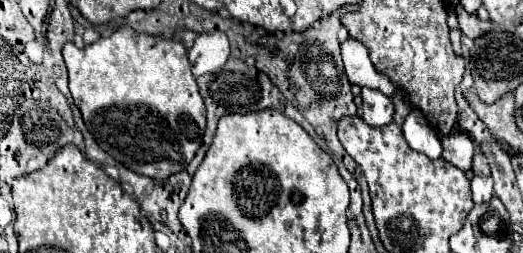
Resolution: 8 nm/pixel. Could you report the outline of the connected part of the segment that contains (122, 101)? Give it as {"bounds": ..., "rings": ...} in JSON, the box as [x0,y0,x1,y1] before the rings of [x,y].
{"bounds":[62,26,206,180],"rings":[[[124,26],[108,38],[100,38],[98,42],[80,50],[70,42],[64,46],[62,56],[68,66],[70,94],[74,98],[74,104],[82,112],[86,128],[104,152],[108,152],[126,168],[158,180],[164,180],[190,164],[202,144],[206,108],[202,96],[198,94],[198,86],[192,76],[182,42],[142,34],[132,30],[130,26]]]}

